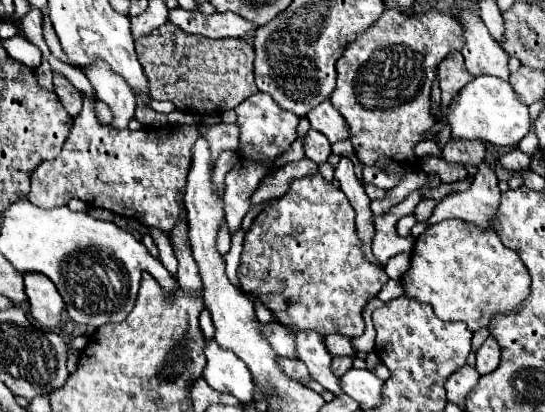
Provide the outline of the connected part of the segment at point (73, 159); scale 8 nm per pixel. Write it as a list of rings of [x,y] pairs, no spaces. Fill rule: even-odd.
[[[87,98],[83,102],[83,110],[81,114],[75,118],[73,122],[73,130],[71,136],[67,138],[67,142],[63,144],[61,154],[51,160],[51,162],[43,162],[31,176],[31,192],[29,192],[29,200],[33,204],[37,204],[39,208],[57,208],[57,206],[65,206],[71,198],[79,198],[83,202],[87,202],[89,206],[99,206],[105,210],[111,210],[127,220],[135,220],[139,224],[145,226],[153,226],[159,228],[163,232],[171,232],[177,220],[181,218],[183,212],[183,204],[181,204],[181,194],[185,192],[185,184],[187,184],[187,172],[191,168],[191,148],[195,144],[195,140],[199,136],[205,136],[205,140],[209,142],[209,150],[211,150],[211,160],[213,164],[217,162],[219,154],[225,150],[235,150],[235,144],[239,142],[239,128],[237,124],[215,124],[215,126],[201,125],[179,125],[167,128],[153,128],[149,130],[137,130],[131,132],[129,128],[125,128],[123,132],[115,132],[111,126],[101,126],[97,122],[97,116],[93,114],[95,108],[95,98]]]

